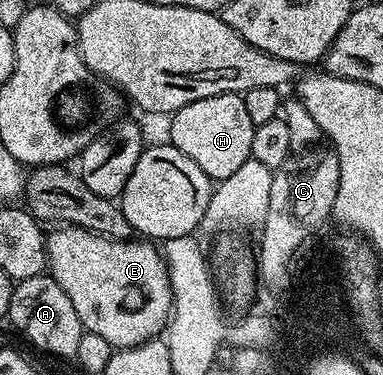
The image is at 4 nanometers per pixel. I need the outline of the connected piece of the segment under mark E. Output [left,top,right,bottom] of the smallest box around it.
[46,224,174,348]

